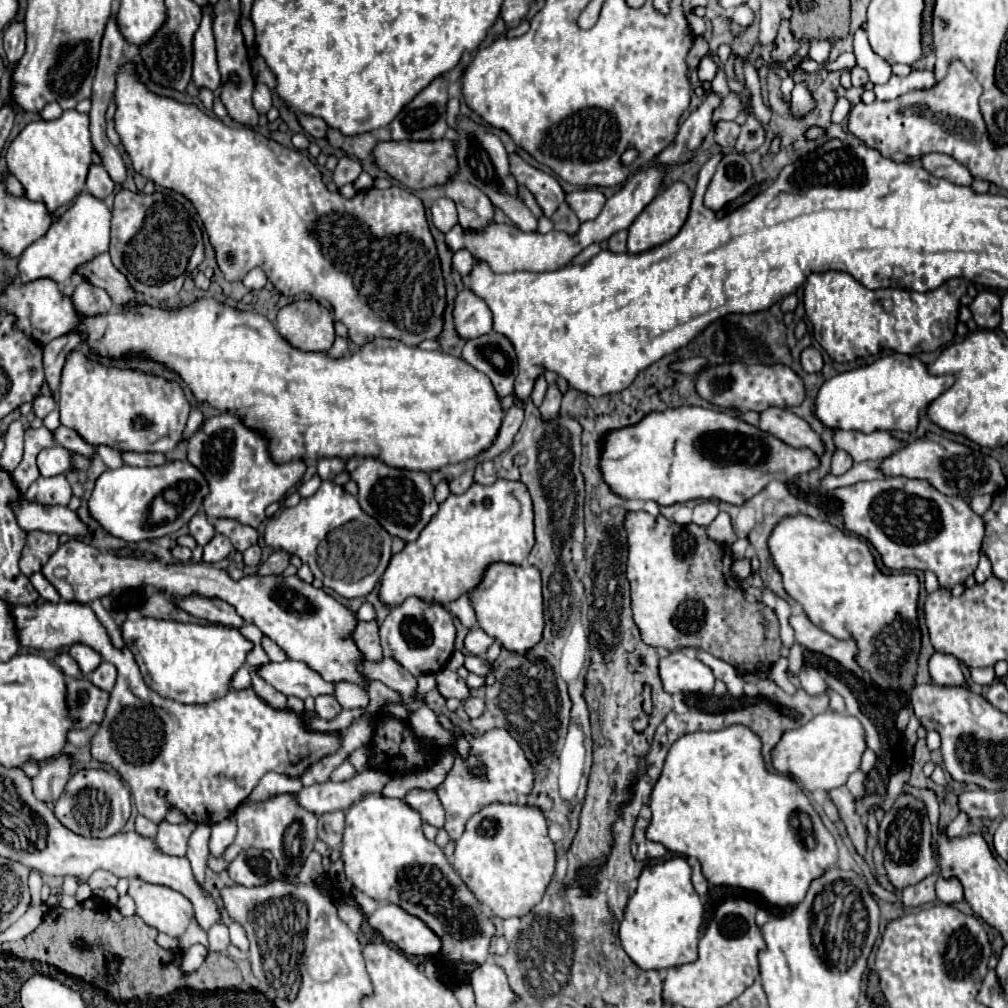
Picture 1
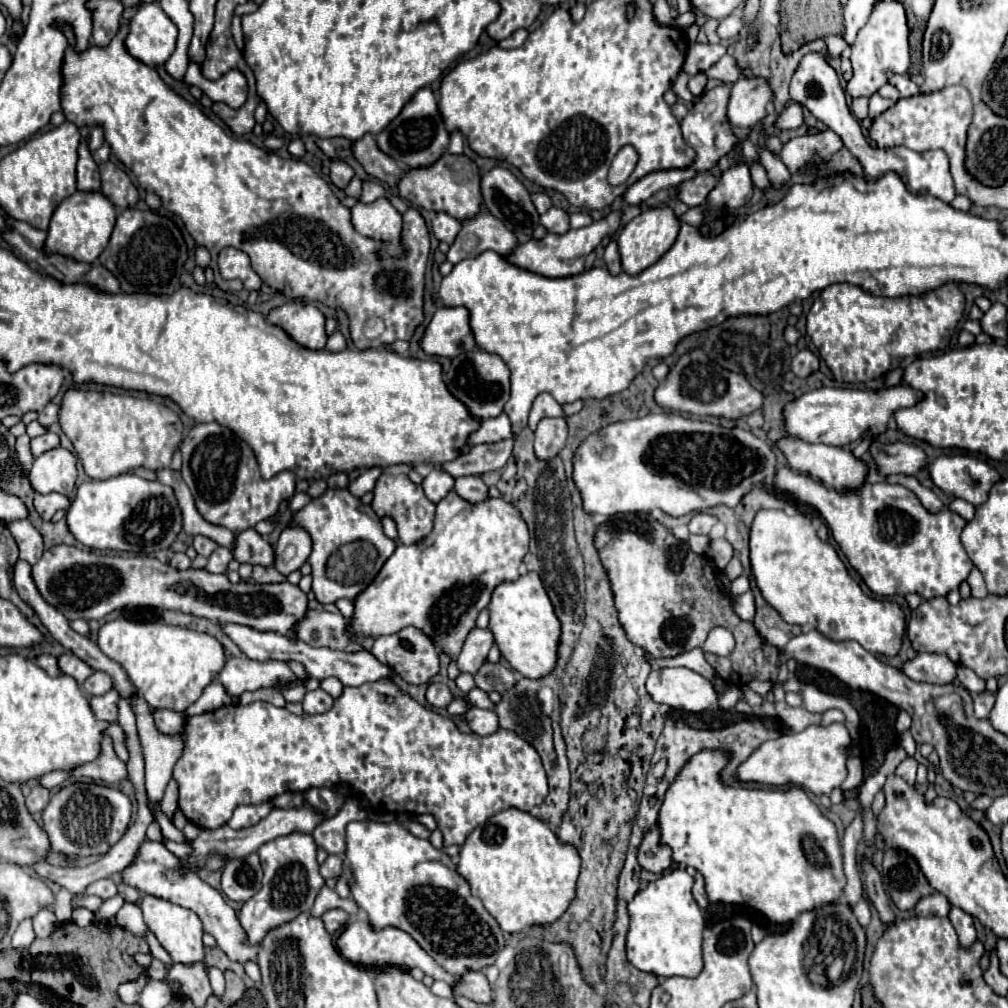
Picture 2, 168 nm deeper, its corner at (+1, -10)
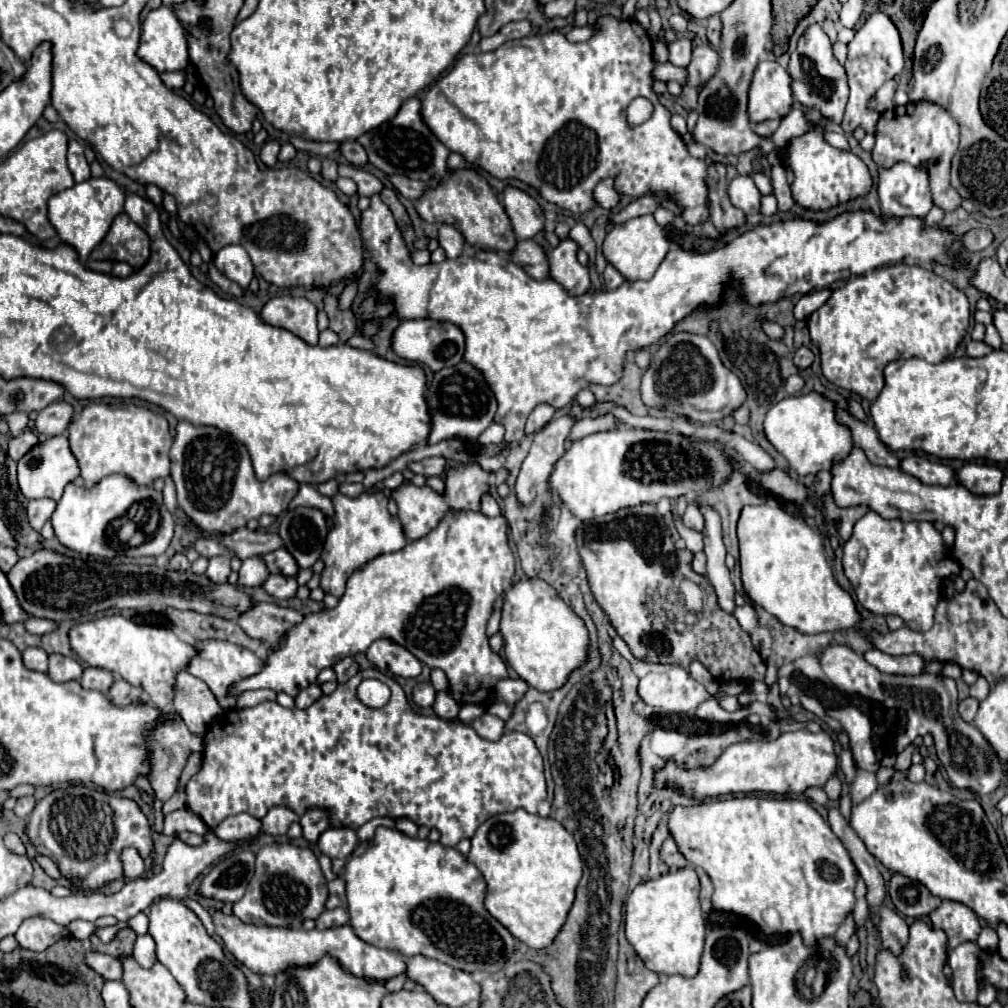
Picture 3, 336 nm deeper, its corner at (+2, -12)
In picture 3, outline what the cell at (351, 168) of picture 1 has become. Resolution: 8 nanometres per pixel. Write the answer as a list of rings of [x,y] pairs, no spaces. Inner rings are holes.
[[[322,158],[322,170],[320,170],[324,180],[336,180],[338,172],[336,172],[336,162],[330,158]]]

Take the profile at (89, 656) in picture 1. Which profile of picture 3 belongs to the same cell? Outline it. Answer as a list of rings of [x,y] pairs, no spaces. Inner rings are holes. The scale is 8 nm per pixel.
[[[50,654],[48,662],[48,678],[54,682],[70,682],[70,680],[80,680],[82,676],[82,666],[62,654]]]

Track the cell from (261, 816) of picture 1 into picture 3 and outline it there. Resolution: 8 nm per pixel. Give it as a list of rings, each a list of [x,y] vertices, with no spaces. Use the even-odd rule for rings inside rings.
[[[272,842],[260,848],[254,878],[250,880],[244,896],[232,906],[232,914],[246,924],[302,928],[304,920],[316,920],[326,910],[326,900],[326,878],[314,852],[292,842]]]

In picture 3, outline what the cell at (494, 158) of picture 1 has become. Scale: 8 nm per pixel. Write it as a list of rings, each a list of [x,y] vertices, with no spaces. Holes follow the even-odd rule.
[[[518,188],[504,190],[504,208],[518,240],[534,238],[544,228],[544,214],[538,202]]]

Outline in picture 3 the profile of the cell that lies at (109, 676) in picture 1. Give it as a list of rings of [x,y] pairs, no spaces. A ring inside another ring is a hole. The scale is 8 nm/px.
[[[84,668],[84,674],[80,678],[80,684],[86,688],[86,690],[98,690],[102,694],[108,694],[110,686],[114,682],[114,674],[108,672],[108,670],[102,670],[102,668]]]

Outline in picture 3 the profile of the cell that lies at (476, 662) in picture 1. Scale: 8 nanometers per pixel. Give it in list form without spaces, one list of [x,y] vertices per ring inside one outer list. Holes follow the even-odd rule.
[[[506,678],[506,680],[500,680],[496,684],[496,694],[510,706],[514,706],[528,690],[530,686],[524,682],[524,680],[512,680],[512,678]]]

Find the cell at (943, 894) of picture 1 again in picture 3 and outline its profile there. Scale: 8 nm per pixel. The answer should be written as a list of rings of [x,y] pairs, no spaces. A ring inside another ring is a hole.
[[[974,942],[960,944],[950,954],[954,970],[954,994],[960,1002],[976,1002],[978,996],[978,946]]]

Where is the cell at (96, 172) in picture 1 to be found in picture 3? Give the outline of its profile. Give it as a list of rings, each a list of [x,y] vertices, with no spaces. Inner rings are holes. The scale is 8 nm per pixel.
[[[76,140],[68,142],[68,168],[74,176],[74,182],[84,182],[90,178],[90,166],[84,158],[84,146]]]

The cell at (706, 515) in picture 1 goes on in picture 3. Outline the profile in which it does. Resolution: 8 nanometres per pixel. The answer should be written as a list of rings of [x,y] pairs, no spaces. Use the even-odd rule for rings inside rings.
[[[688,504],[686,506],[682,522],[684,522],[684,526],[688,526],[692,530],[698,530],[698,532],[702,532],[702,528],[704,528],[704,518],[702,518],[702,514],[700,514],[696,504]]]

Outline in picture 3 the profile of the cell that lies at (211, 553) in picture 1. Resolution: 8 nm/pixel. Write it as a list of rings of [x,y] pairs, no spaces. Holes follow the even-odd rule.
[[[226,554],[210,558],[210,566],[206,570],[206,576],[216,584],[224,584],[230,576],[230,558]]]

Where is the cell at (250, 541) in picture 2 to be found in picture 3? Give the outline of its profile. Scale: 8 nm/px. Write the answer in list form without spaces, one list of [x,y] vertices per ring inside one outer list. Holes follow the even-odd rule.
[[[284,548],[264,554],[264,560],[270,568],[272,574],[284,574],[284,576],[296,576],[300,572],[300,566],[296,564],[296,560],[292,560],[292,554]]]

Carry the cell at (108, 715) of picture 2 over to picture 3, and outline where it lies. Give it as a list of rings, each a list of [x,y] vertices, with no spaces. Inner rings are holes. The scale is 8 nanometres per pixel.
[[[116,676],[116,682],[114,682],[112,688],[110,688],[110,698],[112,698],[112,702],[118,704],[118,706],[126,706],[126,704],[138,700],[138,698],[142,698],[142,694],[144,694],[142,688],[128,684],[128,682],[126,682],[124,678],[120,678],[120,676]]]

